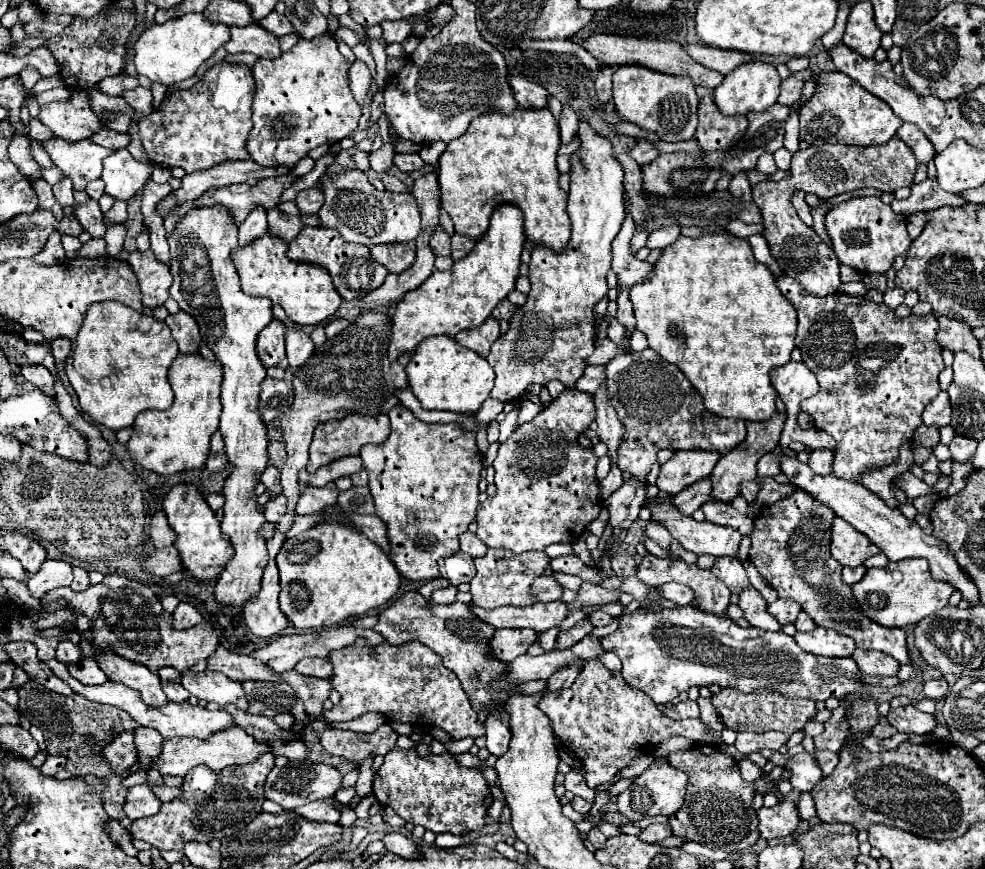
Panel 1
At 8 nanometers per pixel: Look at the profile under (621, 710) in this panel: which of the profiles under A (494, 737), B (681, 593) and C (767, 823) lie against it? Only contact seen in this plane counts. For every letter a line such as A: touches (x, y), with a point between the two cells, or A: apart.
A: apart
B: apart
C: apart

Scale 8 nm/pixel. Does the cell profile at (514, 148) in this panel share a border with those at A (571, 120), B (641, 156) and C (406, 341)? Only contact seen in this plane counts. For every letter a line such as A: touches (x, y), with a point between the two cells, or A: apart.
A: touches (559, 133)
B: apart
C: touches (515, 207)

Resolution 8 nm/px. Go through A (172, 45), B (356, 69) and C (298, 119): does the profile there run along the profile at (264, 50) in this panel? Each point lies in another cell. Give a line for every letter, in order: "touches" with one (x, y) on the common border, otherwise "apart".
A: touches (228, 37)
B: apart
C: touches (269, 58)

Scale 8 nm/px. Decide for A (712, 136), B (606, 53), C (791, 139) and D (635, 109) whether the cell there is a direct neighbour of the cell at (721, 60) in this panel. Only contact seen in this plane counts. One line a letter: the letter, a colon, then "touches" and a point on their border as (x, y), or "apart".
A: apart
B: touches (701, 63)
C: apart
D: apart

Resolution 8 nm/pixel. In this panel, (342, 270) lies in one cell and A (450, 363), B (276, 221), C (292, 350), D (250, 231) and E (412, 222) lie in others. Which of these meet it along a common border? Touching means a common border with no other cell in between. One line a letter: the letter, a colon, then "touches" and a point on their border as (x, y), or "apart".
A: apart
B: touches (295, 236)
C: apart
D: apart
E: touches (342, 237)

